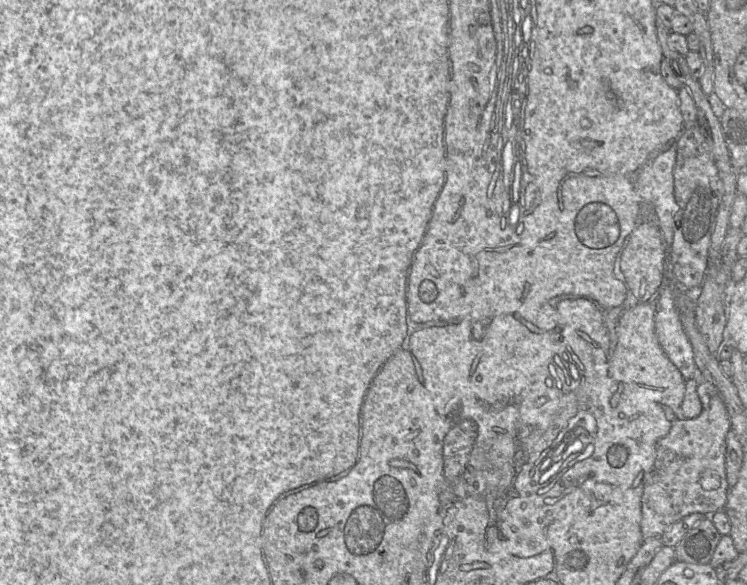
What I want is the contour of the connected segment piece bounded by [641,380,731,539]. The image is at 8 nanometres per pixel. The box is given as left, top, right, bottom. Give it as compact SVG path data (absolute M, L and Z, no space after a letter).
M701 380L697 393L702 403L701 414L694 419L676 421L669 433L657 443L654 467L642 494L641 533L644 539L661 537L673 523L692 513L711 516L725 508L730 491L725 471L726 436L731 430L730 418L718 389L712 383Z

